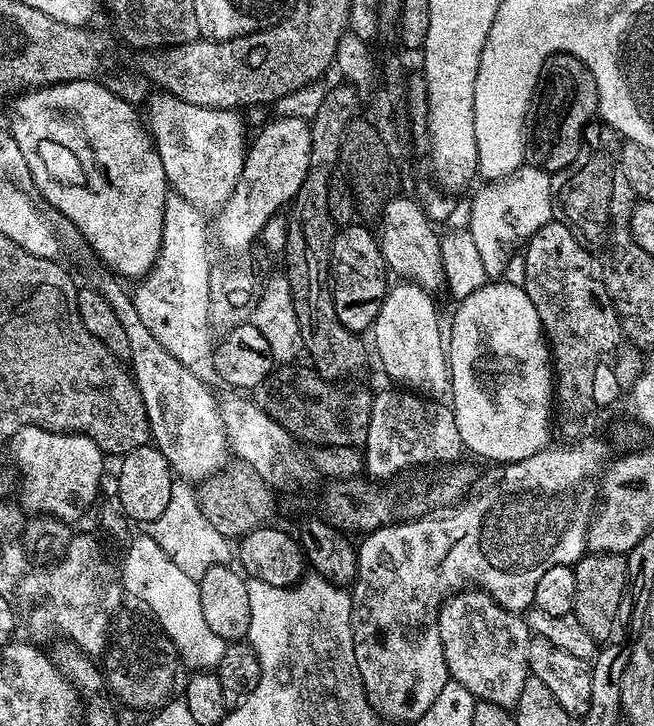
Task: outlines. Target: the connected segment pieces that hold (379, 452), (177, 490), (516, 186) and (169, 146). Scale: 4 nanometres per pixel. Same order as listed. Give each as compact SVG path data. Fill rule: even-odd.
M411 390L396 391L400 392L380 392L376 397L373 395L370 400L372 417L370 418L370 426L366 434L363 451L366 453L367 471L369 473L372 471L376 475L373 477L391 477L388 475L396 468L396 456L392 452L421 452L422 455L429 456L432 460L448 460L451 456L456 456L459 452L462 452L458 422L447 403L441 402L439 399L425 398Z
M184 478L173 479L170 503L166 510L156 521L143 523L142 532L157 542L175 566L197 582L210 568L229 565L234 558L231 541L207 521L196 500L195 487Z
M521 166L500 180L483 186L485 188L478 189L476 197L470 201L466 227L473 234L486 274L489 278L496 278L504 268L500 244L523 245L543 224L552 220L551 178L540 168Z
M163 90L146 101L146 127L152 134L169 189L195 208L219 209L227 203L244 169L244 120L230 108L203 108Z

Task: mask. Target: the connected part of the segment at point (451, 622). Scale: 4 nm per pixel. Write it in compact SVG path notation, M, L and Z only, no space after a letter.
M479 590L457 592L444 601L440 610L440 637L442 654L446 658L448 675L456 680L477 700L494 702L509 710L515 709L522 698L522 690L529 678L528 670L528 621L523 615L506 610L494 598Z

